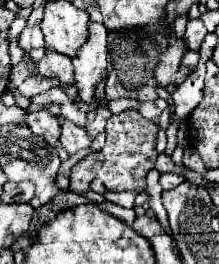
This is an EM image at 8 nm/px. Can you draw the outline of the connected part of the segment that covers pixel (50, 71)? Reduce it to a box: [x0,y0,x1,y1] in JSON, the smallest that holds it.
[37,50,75,88]

